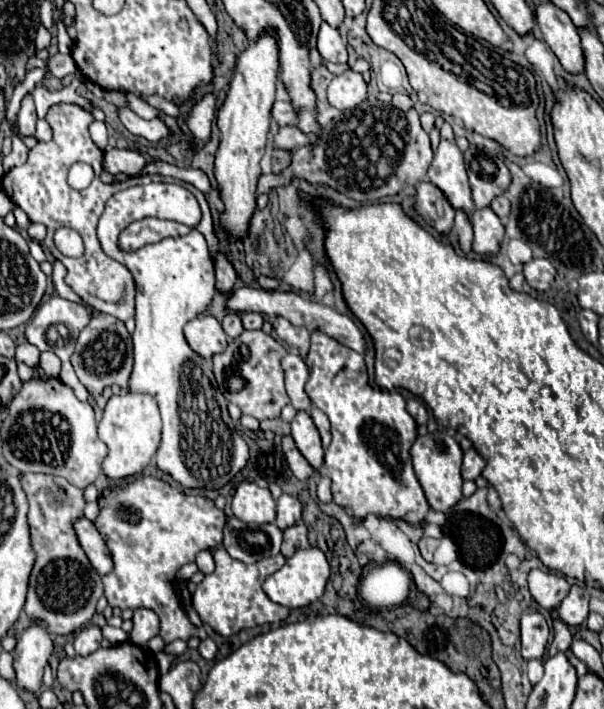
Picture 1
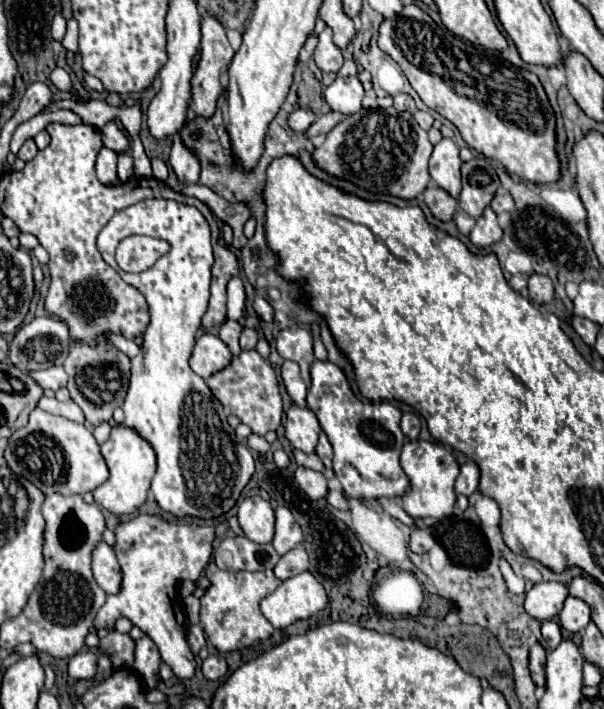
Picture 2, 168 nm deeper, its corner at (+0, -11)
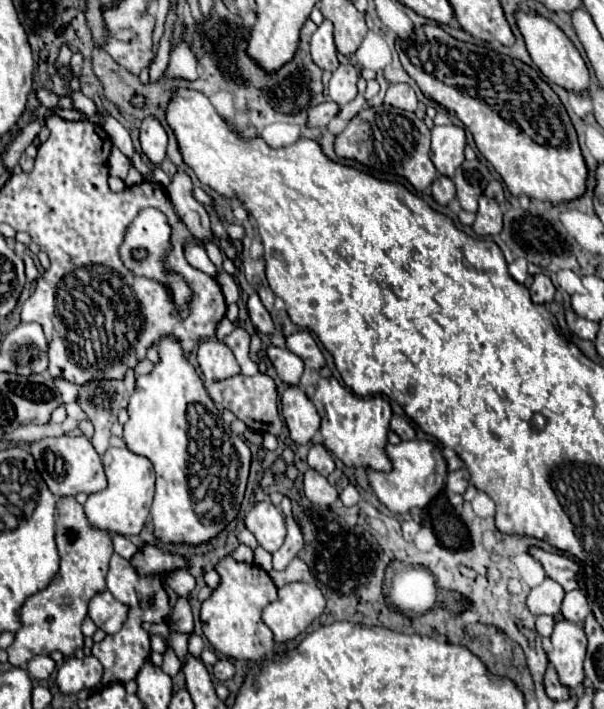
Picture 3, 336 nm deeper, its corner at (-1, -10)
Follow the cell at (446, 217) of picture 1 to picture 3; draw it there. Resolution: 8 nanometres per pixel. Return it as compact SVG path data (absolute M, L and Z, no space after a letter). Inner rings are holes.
M439 175L435 181L433 181L433 199L441 205L447 205L451 199L455 197L455 185L449 177L445 175Z

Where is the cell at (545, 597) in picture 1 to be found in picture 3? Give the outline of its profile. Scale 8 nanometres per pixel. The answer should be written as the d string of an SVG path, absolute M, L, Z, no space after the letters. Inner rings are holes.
M545 579L541 585L533 587L527 595L527 607L533 615L559 615L561 601L563 601L563 587L553 579Z

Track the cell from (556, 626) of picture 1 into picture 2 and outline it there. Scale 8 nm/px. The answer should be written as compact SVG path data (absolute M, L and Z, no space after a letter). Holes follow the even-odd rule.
M546 620L546 622L542 622L542 636L544 636L548 648L554 650L554 648L562 642L562 630L560 630L558 622L554 622L554 620Z

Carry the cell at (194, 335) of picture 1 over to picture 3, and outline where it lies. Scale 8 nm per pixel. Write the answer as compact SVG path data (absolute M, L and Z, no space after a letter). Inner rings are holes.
M217 339L203 341L197 351L199 367L209 381L221 381L239 373L239 365L233 357L233 351Z

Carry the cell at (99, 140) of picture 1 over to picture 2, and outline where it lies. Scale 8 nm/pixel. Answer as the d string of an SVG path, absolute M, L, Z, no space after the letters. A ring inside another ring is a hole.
M102 148L96 160L96 172L98 172L98 180L102 184L112 184L116 178L116 152L110 148Z

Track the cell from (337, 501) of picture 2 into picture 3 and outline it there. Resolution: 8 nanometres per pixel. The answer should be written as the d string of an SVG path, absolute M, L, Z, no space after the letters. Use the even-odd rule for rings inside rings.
M347 485L347 487L341 491L341 501L343 501L347 507L355 505L359 499L361 499L361 495L359 495L359 491L357 491L353 485Z

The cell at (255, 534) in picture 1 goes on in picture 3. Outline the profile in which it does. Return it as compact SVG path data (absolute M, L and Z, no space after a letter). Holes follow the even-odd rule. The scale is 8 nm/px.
M257 547L255 549L255 565L269 573L271 571L271 553L267 553L263 547Z

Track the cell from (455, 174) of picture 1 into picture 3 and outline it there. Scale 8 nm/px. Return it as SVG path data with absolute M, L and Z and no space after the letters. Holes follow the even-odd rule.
M435 125L431 129L431 161L441 175L453 177L455 169L465 161L465 145L465 129L459 125Z

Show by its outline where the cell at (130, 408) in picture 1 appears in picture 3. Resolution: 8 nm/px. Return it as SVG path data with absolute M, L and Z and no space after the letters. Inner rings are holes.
M111 447L101 459L103 459L105 477L107 477L107 489L103 489L101 493L89 495L87 503L83 505L87 521L91 527L107 533L117 533L125 537L139 535L147 521L153 495L155 495L155 471L151 467L151 461L127 451L127 447L123 449Z

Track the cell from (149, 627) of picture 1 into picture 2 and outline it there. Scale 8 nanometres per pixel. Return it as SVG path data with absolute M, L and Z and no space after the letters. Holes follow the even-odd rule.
M142 636L136 640L136 660L134 670L144 678L144 684L148 690L156 686L158 676L158 664L160 664L160 652L156 644L150 640L150 636Z

